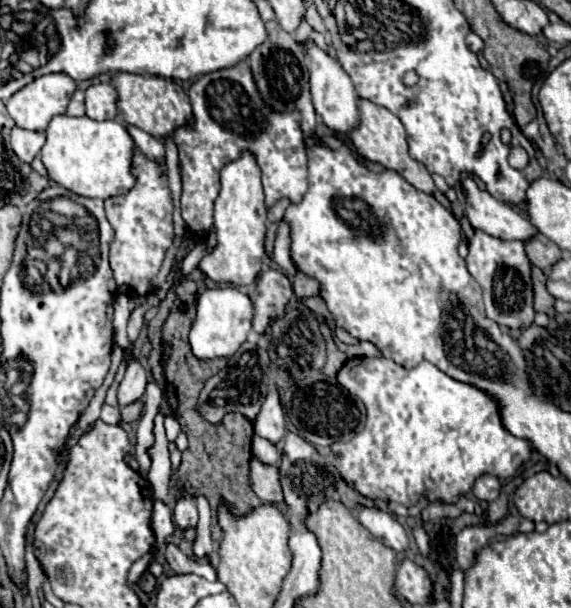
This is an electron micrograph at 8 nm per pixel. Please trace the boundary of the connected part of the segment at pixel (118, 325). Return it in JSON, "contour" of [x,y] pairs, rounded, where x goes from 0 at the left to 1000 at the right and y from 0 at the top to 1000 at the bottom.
{"contour":[[[207,485],[200,495],[200,561],[214,574],[224,571],[224,554],[221,554],[221,535],[228,525],[228,488],[224,485]]]}

